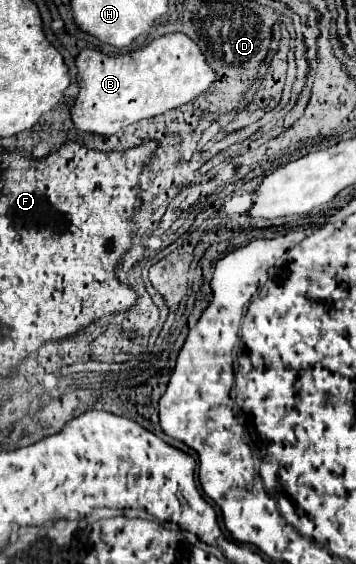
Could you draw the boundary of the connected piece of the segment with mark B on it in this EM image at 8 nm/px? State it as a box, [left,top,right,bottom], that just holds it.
[72,32,216,134]

